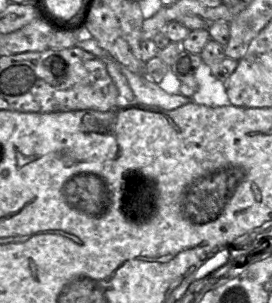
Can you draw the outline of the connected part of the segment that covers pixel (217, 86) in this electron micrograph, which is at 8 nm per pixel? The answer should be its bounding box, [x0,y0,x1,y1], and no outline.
[190,62,230,107]

